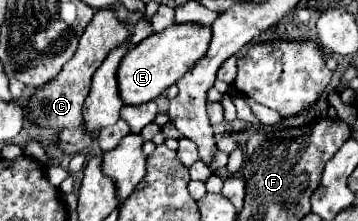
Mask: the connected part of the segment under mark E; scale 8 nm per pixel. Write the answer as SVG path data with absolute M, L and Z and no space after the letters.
M174 23L168 29L154 33L136 47L132 47L132 51L128 51L118 69L118 85L122 101L128 105L140 105L156 99L162 91L174 85L186 71L190 71L204 57L210 39L212 39L210 27L198 23L184 23L184 25Z

